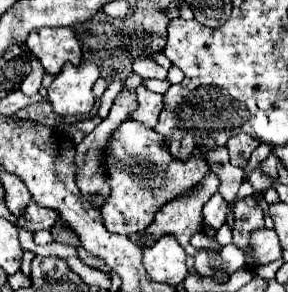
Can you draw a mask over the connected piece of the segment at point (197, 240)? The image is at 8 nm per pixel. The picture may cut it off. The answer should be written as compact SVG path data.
M199 232L193 235L190 242L191 242L191 245L197 250L203 249L203 248L212 248L216 251L220 251L223 247L222 245L217 243L216 240L214 241L214 243L212 243L211 238L206 236L202 232Z

